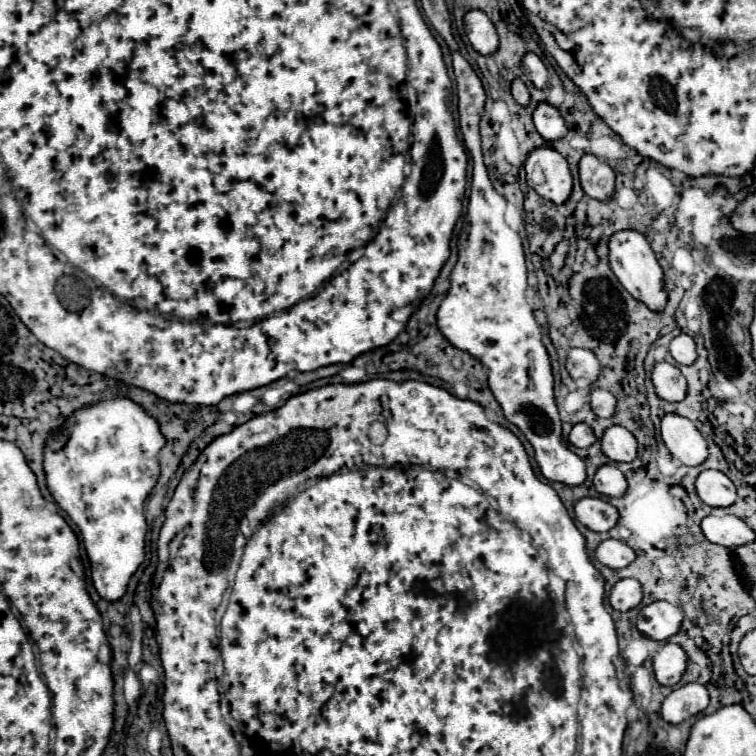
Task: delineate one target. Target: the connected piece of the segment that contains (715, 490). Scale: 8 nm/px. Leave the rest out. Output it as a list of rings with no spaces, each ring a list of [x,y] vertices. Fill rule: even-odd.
[[[703,470],[695,482],[699,498],[709,506],[727,508],[737,500],[735,484],[719,470]]]

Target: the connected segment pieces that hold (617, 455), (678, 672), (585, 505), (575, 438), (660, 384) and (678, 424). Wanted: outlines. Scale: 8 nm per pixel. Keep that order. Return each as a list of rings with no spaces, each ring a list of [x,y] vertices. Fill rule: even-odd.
[[[611,426],[601,438],[601,448],[613,462],[633,462],[637,456],[637,440],[623,426]]]
[[[665,644],[653,656],[653,672],[663,686],[675,686],[687,668],[687,652],[679,644]]]
[[[581,498],[575,504],[575,516],[589,530],[609,532],[617,524],[619,512],[615,506],[601,498]]]
[[[575,424],[571,434],[569,434],[569,442],[577,448],[589,448],[595,442],[595,434],[593,428],[589,424]]]
[[[659,362],[659,364],[655,364],[651,378],[653,378],[659,398],[663,398],[667,402],[681,402],[685,398],[687,380],[677,366],[671,366],[667,362]]]
[[[665,414],[661,420],[661,436],[671,456],[685,466],[701,466],[709,456],[707,440],[695,424],[683,416]]]

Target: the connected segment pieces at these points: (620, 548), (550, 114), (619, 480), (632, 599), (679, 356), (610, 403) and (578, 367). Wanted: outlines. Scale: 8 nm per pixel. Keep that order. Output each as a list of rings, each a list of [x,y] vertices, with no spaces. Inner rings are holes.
[[[603,540],[597,546],[597,558],[601,564],[609,566],[609,568],[625,568],[635,560],[635,550],[631,546],[627,546],[623,540]]]
[[[539,104],[539,106],[535,108],[533,120],[535,120],[537,132],[541,134],[541,138],[543,138],[545,142],[561,140],[561,138],[567,134],[567,126],[565,126],[561,114],[557,112],[557,108],[553,108],[553,106],[549,106],[549,104]]]
[[[615,464],[601,466],[595,474],[593,484],[595,484],[597,492],[601,492],[605,496],[623,496],[627,490],[625,474]]]
[[[623,578],[619,580],[609,596],[609,602],[615,610],[619,612],[627,612],[631,608],[635,608],[643,598],[643,588],[635,578]]]
[[[679,334],[677,338],[673,338],[669,344],[669,352],[677,360],[677,364],[683,364],[683,366],[689,366],[697,360],[695,340],[687,334]]]
[[[595,388],[591,392],[591,408],[599,418],[611,418],[615,414],[615,410],[617,410],[617,400],[615,400],[615,396],[611,392]]]
[[[571,348],[569,350],[565,368],[569,370],[569,374],[575,380],[587,378],[591,382],[595,382],[599,378],[599,372],[601,372],[601,364],[599,364],[597,356],[591,350],[583,350],[583,348]]]

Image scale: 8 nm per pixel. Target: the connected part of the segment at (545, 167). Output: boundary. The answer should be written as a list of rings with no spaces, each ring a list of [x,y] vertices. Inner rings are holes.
[[[549,146],[535,148],[525,162],[527,184],[545,200],[565,204],[573,192],[573,176],[567,160]]]

